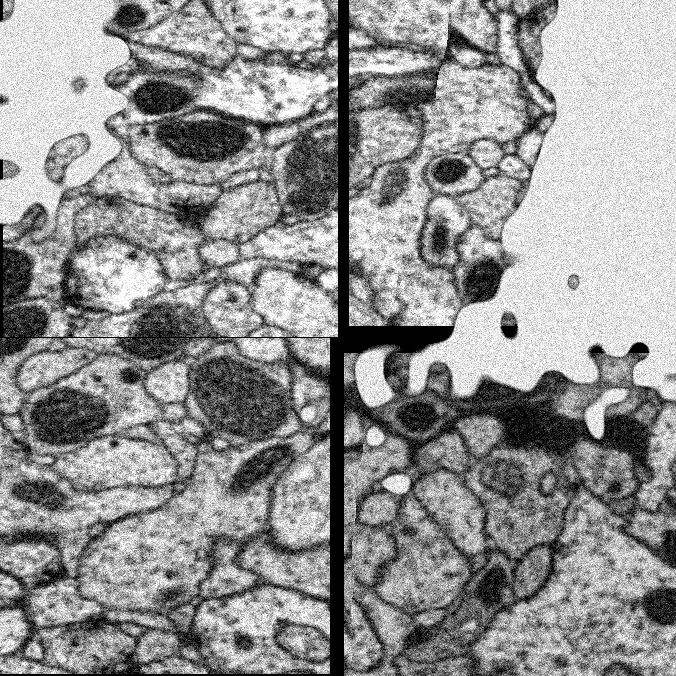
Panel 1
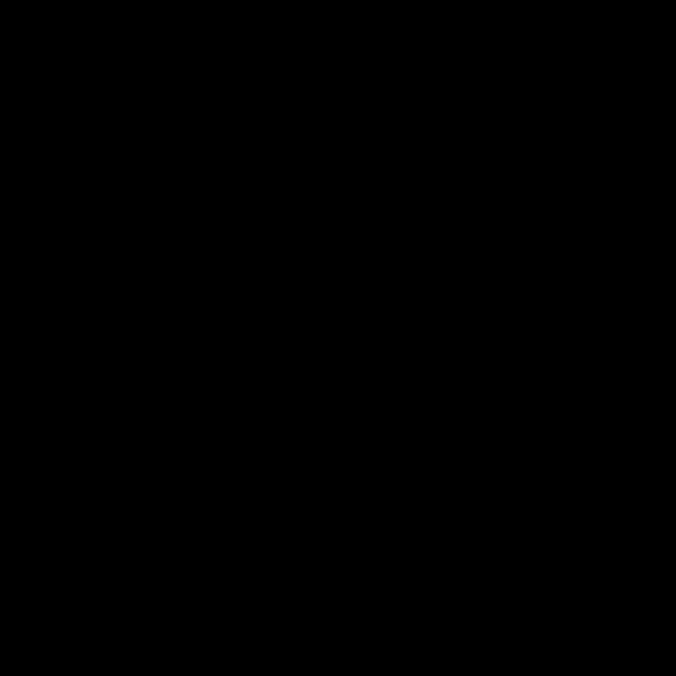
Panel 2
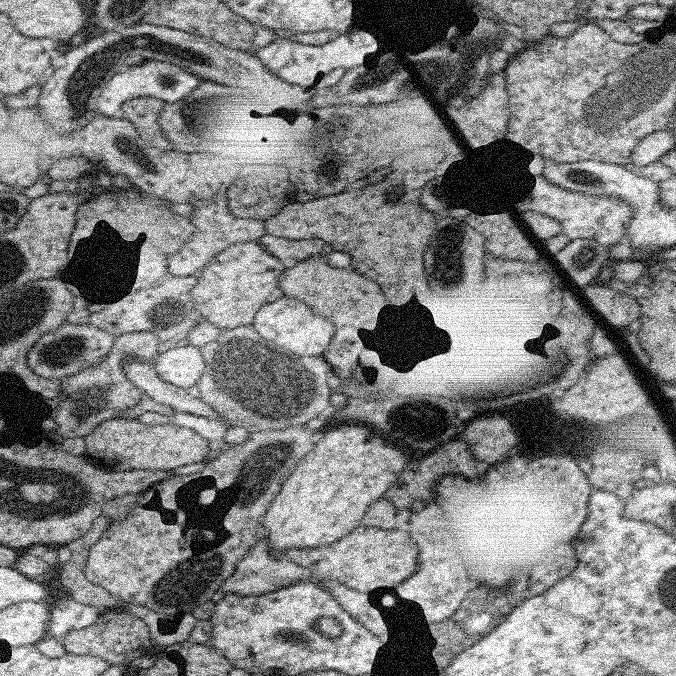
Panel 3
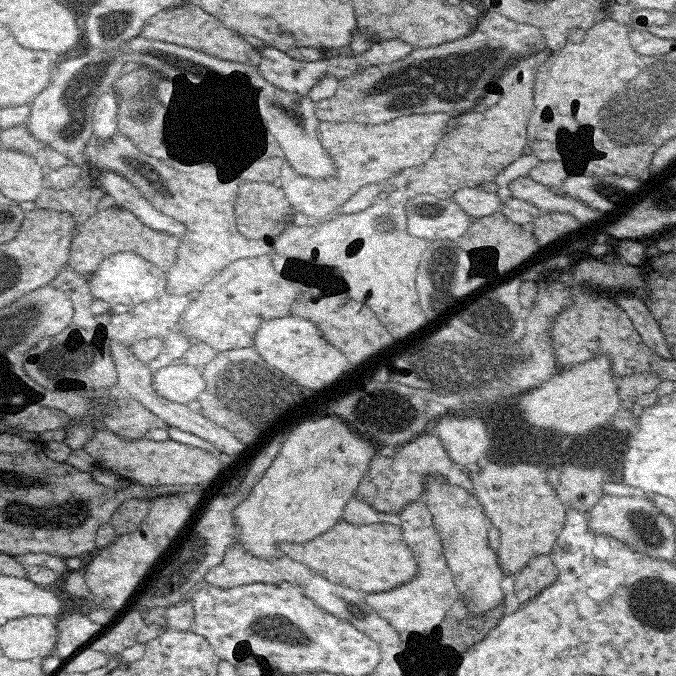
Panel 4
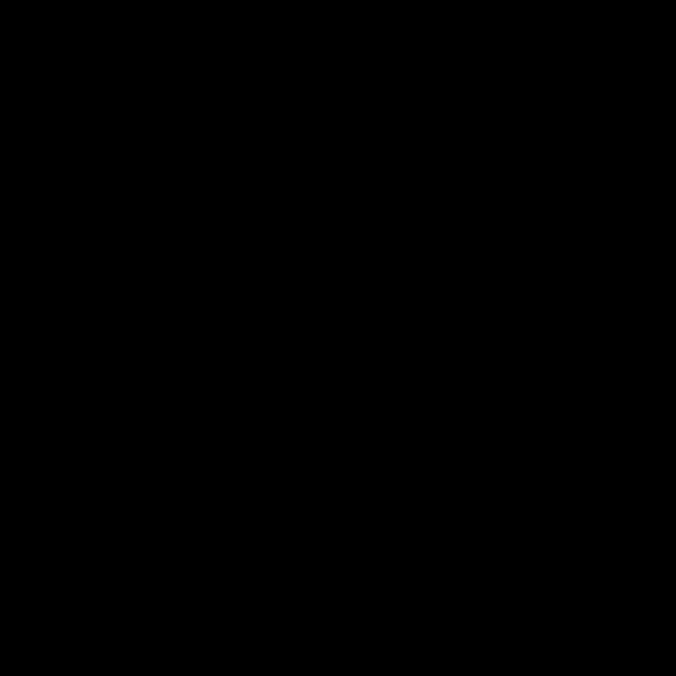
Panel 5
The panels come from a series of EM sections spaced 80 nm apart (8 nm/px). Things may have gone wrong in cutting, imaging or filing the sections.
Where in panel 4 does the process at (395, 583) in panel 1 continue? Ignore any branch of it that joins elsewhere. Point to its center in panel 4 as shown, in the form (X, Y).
(421, 608)

